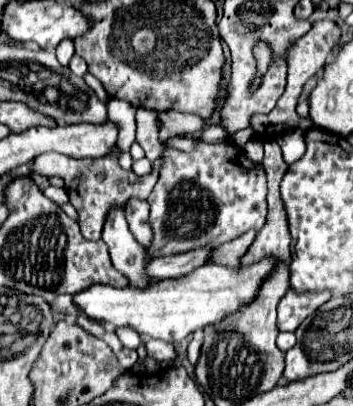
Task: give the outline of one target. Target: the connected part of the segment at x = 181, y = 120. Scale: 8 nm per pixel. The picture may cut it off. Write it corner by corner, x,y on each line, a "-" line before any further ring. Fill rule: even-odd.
162,111
160,115
160,139
168,139
174,135
200,135
204,129
204,121
198,115
178,113
178,111

